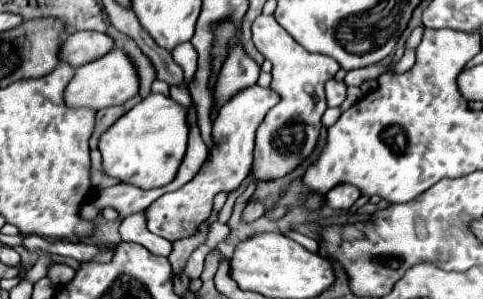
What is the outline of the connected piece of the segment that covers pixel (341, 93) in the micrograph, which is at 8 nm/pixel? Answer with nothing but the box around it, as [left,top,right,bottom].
[325,80,347,106]

